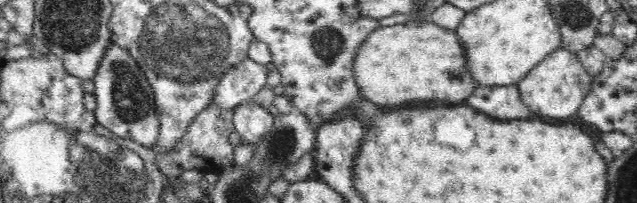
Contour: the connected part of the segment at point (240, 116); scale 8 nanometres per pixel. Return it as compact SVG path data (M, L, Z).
M255 101L241 103L235 108L234 127L247 144L258 145L273 125L274 116L269 109Z

